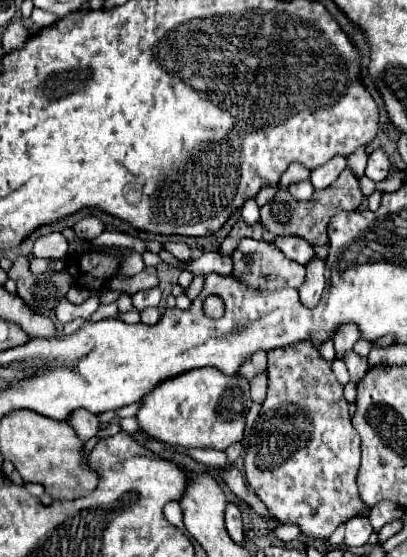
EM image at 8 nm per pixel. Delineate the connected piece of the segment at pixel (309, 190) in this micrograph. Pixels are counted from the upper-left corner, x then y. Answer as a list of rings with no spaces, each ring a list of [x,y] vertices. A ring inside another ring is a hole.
[[[306,179],[306,181],[292,183],[292,185],[288,187],[288,191],[290,191],[290,193],[296,197],[296,199],[310,199],[310,195],[314,193],[314,187],[312,187],[310,179]]]

